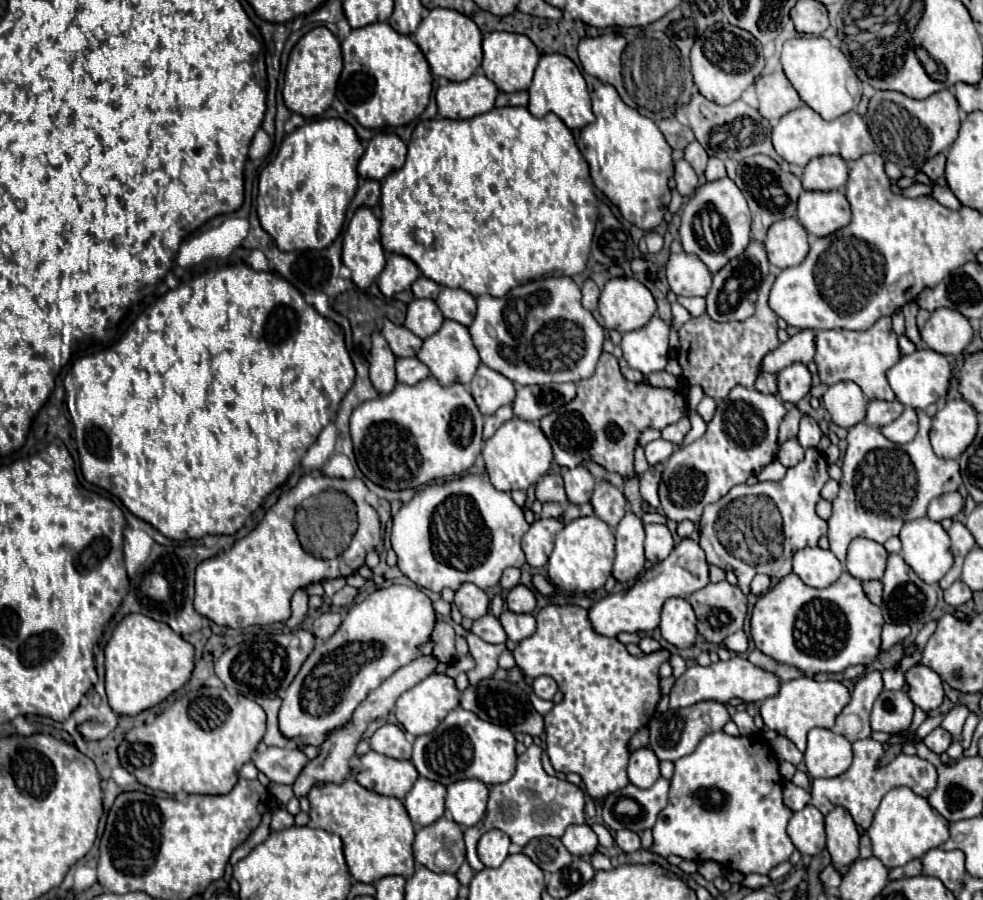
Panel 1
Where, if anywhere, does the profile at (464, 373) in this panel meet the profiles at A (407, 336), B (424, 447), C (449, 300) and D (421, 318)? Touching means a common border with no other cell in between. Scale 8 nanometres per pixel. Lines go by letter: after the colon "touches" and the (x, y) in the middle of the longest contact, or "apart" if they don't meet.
A: touches (420, 348)
B: touches (448, 384)
C: touches (457, 322)
D: touches (435, 331)

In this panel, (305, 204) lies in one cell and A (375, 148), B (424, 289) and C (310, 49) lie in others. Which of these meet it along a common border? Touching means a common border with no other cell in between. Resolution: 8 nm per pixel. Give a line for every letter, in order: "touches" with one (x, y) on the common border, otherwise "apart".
A: touches (358, 162)
B: apart
C: touches (314, 117)

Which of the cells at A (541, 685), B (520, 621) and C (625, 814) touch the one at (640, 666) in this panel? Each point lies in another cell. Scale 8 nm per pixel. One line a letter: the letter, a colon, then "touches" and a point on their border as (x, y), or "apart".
A: touches (549, 676)
B: touches (533, 633)
C: touches (616, 790)

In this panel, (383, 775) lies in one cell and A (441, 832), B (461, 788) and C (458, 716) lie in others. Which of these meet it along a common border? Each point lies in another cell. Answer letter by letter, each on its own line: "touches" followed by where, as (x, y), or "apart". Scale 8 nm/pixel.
A: apart
B: apart
C: touches (415, 767)

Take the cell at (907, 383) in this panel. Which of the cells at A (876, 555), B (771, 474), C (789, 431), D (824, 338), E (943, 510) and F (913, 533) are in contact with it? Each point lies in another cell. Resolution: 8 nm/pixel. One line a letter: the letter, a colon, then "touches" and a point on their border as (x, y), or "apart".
A: apart
B: apart
C: apart
D: touches (888, 380)
E: apart
F: apart

